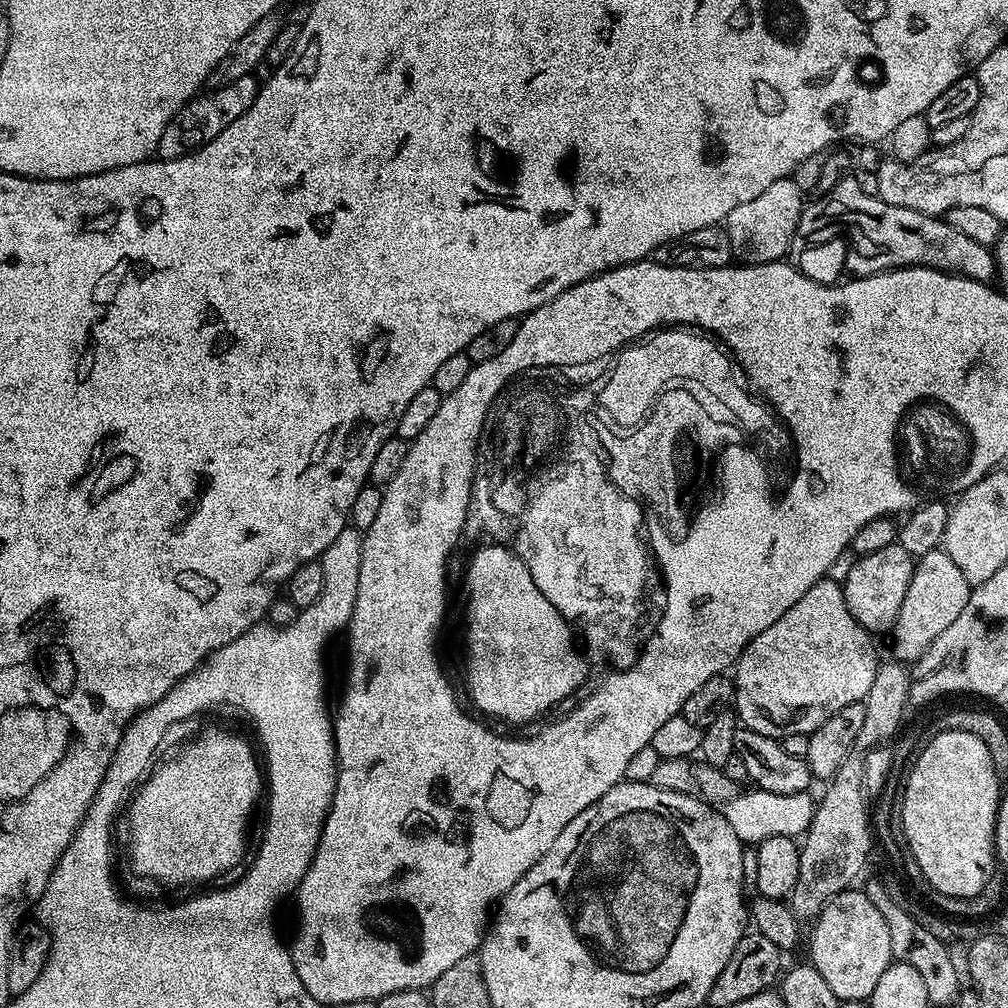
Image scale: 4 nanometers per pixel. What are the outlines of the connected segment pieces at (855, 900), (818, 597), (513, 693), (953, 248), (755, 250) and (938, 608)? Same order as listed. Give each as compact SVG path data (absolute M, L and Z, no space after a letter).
M849 890L840 892L828 901L826 907L815 917L816 929L812 932L812 957L810 963L822 974L823 980L830 985L830 990L842 1002L850 1000L867 1001L874 994L874 986L878 986L878 978L893 963L890 950L890 929L886 927L882 914L878 914L878 906L870 902L867 891Z
M825 578L816 584L810 584L806 594L802 594L802 598L798 598L798 602L794 602L794 606L790 606L790 610L786 610L786 614L782 614L782 618L778 618L778 622L774 622L774 626L766 626L766 630L762 630L762 634L758 634L758 638L751 640L736 657L734 661L734 669L736 668L736 676L734 675L734 712L739 723L758 734L783 738L790 734L812 732L818 726L822 726L822 722L826 722L826 718L830 718L830 714L838 714L838 710L842 710L842 706L861 703L870 690L871 684L874 683L874 674L878 663L876 648L872 645L872 640L873 637L857 622L854 614L850 614L850 610L846 606L844 589L837 581L835 584L832 578Z
M488 542L485 545L485 548L478 549L469 558L468 569L464 572L464 588L468 591L468 621L464 624L464 676L468 679L468 696L472 699L473 706L477 708L475 709L477 713L485 712L486 715L493 716L496 720L505 720L508 724L528 724L531 720L538 719L543 712L550 711L555 704L562 703L567 696L574 695L583 686L584 679L589 679L590 669L578 647L572 625L565 616L558 614L558 610L554 610L554 606L550 606L546 594L542 594L542 590L534 586L534 578L530 578L530 570L524 565L523 558L516 555L511 547L495 542Z
M906 210L900 212L900 268L913 268L916 264L954 272L971 280L988 282L996 276L996 258L989 245L974 242L974 238L954 230L947 219Z
M789 178L766 186L766 190L758 194L758 198L750 198L750 202L742 202L742 206L734 206L726 221L733 257L746 264L783 261L789 255L796 227L800 216L804 213L805 203L805 197L795 179Z
M937 550L919 557L912 570L910 590L906 590L906 598L902 598L902 610L890 633L892 652L896 655L893 657L900 662L918 661L938 634L961 614L969 591L970 585L962 578L962 570L954 566L950 554Z

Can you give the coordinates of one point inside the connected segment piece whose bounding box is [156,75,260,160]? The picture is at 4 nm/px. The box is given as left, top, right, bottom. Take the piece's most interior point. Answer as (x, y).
(208, 113)

